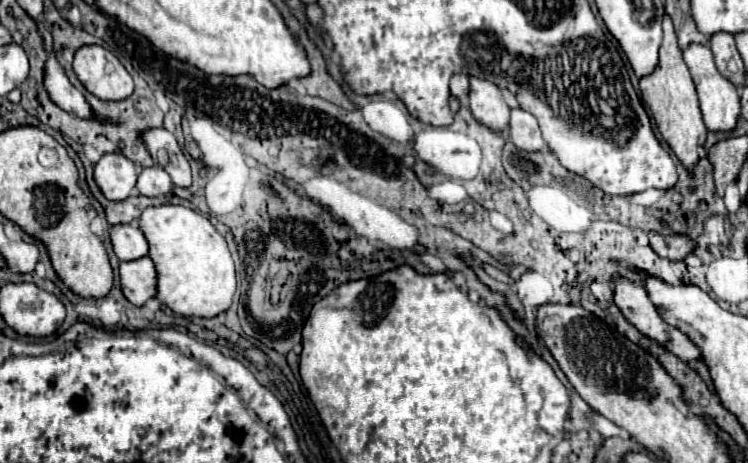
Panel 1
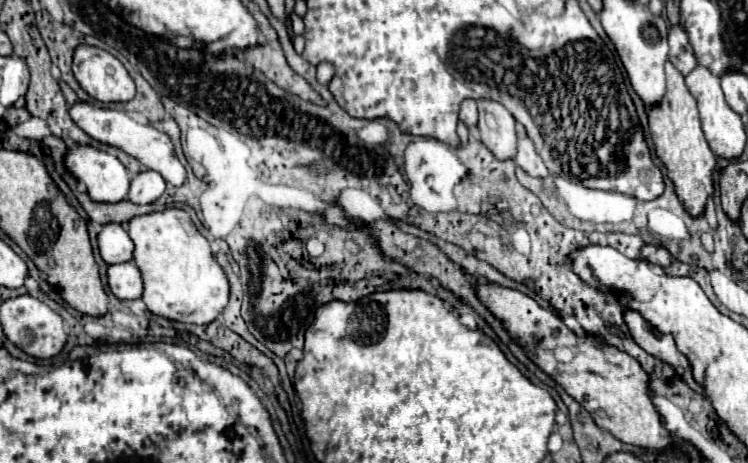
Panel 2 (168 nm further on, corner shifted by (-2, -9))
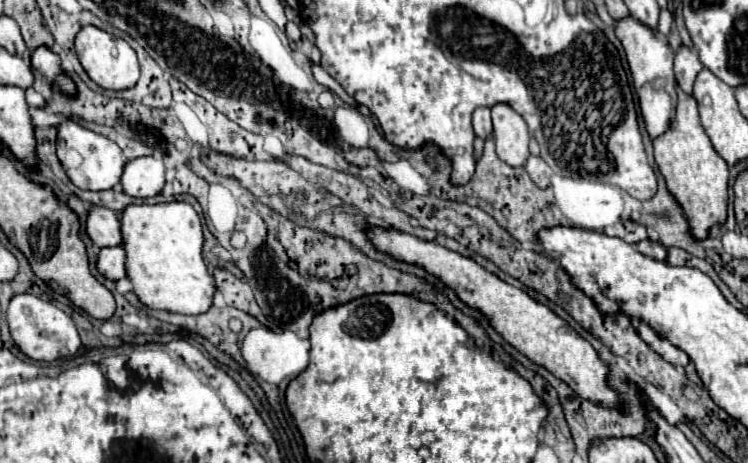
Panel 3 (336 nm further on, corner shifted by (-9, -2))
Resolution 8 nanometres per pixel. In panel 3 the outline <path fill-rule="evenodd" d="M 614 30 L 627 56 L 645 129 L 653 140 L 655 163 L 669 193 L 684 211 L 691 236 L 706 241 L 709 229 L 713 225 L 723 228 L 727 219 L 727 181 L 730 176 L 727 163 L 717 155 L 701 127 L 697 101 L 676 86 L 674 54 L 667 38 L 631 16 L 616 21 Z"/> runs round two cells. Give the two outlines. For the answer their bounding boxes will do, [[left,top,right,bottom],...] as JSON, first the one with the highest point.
[[614,16,678,140],[653,88,730,241]]

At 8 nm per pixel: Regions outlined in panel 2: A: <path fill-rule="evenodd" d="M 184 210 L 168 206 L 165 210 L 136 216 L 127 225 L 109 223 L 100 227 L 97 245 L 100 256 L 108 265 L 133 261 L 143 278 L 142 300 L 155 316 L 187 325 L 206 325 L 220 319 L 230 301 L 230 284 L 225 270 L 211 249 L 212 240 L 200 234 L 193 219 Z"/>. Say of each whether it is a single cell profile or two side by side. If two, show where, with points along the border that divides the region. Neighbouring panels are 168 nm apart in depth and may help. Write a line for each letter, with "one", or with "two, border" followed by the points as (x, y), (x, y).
A: two, border (125, 225), (124, 227), (134, 246), (133, 260)

